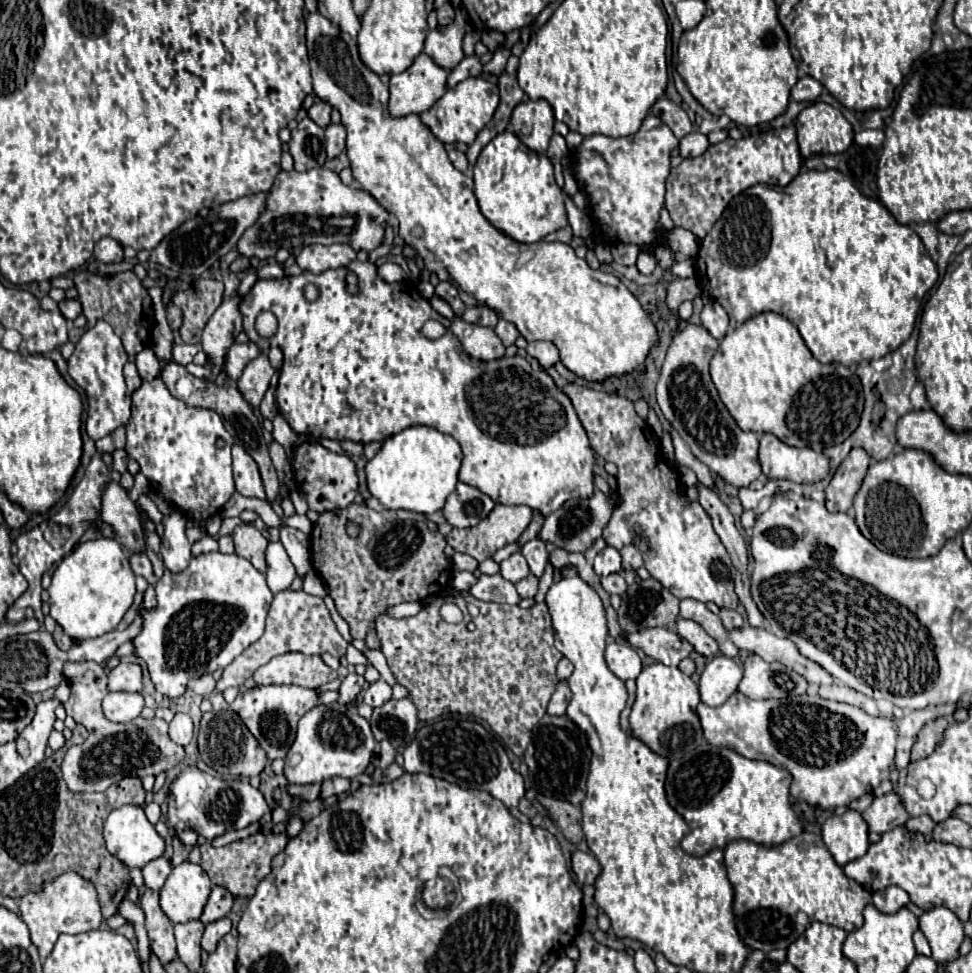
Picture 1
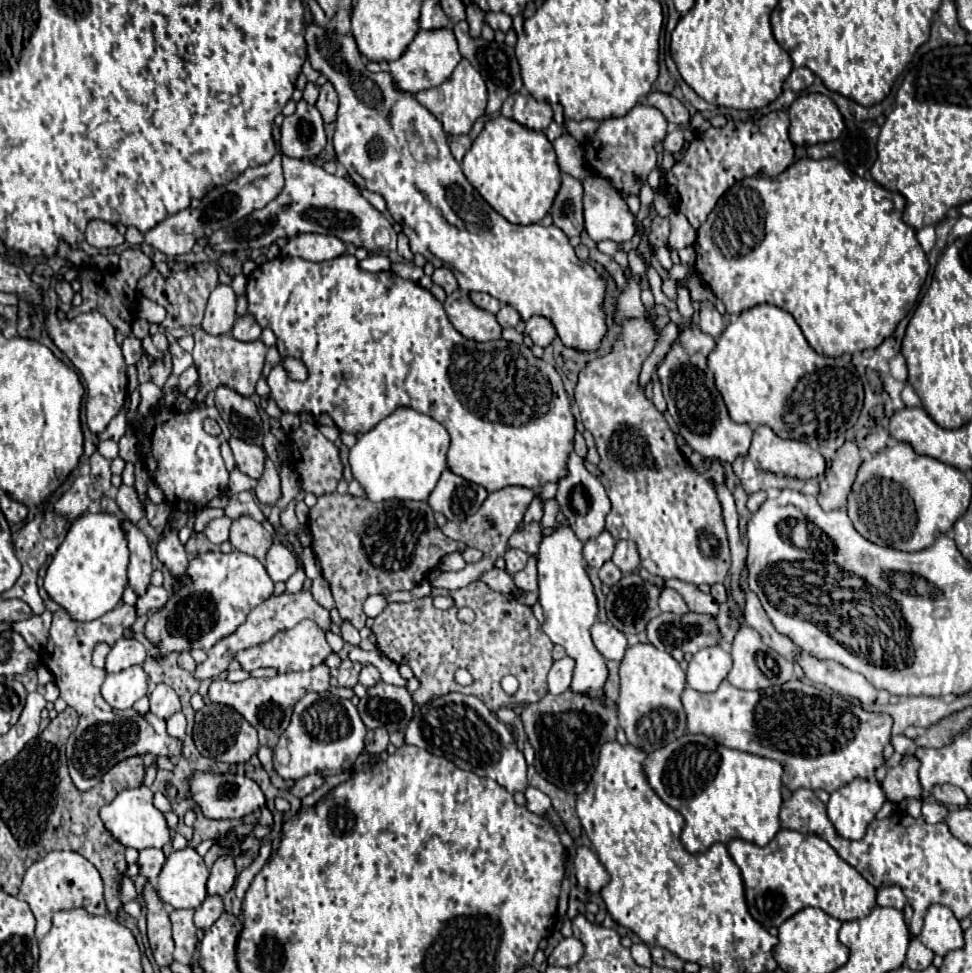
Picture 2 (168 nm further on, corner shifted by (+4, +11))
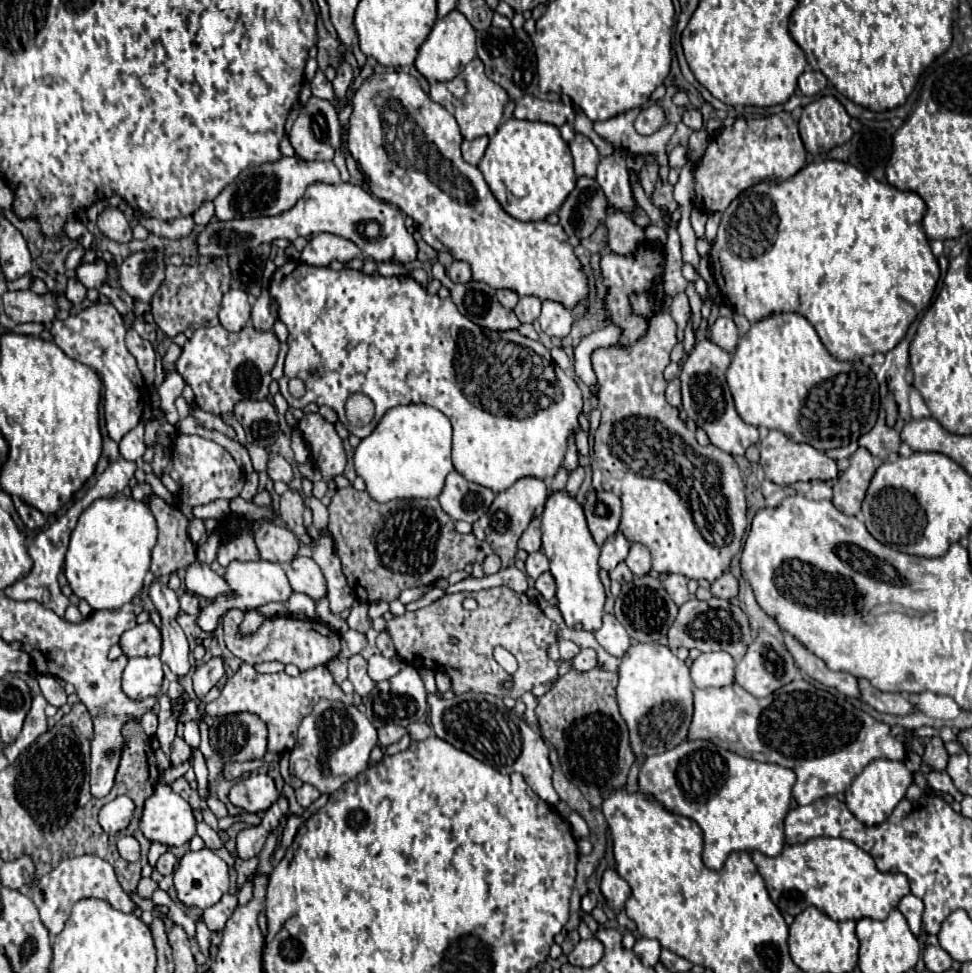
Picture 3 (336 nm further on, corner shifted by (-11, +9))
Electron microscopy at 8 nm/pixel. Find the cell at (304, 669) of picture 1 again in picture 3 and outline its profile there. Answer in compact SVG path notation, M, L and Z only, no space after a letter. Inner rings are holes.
M231 609L223 617L223 633L225 633L225 645L227 649L237 655L241 661L247 661L251 665L263 663L263 661L281 661L281 663L293 663L301 671L313 669L317 665L323 665L339 655L339 633L331 631L327 625L319 621L301 621L293 617L271 617L263 621L263 625L251 633L241 635L239 625L243 623L245 613L239 609Z

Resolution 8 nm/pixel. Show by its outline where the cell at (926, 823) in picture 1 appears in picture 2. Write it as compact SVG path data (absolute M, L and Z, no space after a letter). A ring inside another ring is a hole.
M924 801L924 805L922 805L922 817L926 823L940 823L946 813L948 813L948 809L942 803Z

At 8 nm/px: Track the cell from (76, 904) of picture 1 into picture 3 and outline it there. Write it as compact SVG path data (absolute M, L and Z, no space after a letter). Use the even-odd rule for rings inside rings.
M81 855L81 857L71 857L71 859L63 859L51 873L47 873L45 877L41 877L37 881L37 885L33 885L33 903L39 909L41 921L43 925L49 929L51 935L59 935L65 921L69 919L71 907L85 897L95 897L95 899L105 899L109 901L115 909L123 911L123 913L131 913L137 909L137 905L133 903L133 899L123 891L123 887L119 885L113 867L103 861L97 855Z

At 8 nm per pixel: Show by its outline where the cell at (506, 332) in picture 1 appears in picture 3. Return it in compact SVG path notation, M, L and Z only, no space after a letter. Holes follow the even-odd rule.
M533 295L521 297L513 311L515 311L515 315L517 315L517 319L521 323L533 323L541 313L541 301L537 297L533 297Z

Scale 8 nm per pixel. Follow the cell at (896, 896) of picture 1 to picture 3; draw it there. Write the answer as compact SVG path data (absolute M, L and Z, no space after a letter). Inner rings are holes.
M907 895L907 897L903 897L903 899L901 899L901 903L899 903L899 907L897 907L897 909L905 915L905 919L907 919L907 923L909 923L911 933L913 933L915 937L919 937L919 933L921 933L923 901L921 901L919 897L915 897L915 895Z

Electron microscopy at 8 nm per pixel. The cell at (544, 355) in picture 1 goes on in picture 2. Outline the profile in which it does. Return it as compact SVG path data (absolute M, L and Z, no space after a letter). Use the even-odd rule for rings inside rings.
M534 315L532 319L526 321L526 333L538 347L548 347L556 339L556 329L552 327L552 323L538 315Z

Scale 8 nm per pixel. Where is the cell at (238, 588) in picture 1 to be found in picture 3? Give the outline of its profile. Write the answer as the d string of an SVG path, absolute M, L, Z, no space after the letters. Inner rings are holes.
M233 561L227 569L225 569L225 579L231 587L231 591L235 595L223 595L223 597L217 597L215 601L211 601L209 607L205 607L201 613L199 613L199 625L205 633L213 633L215 627L217 627L217 619L227 613L229 609L241 609L241 611L247 611L247 609L255 609L259 605L265 605L265 603L271 603L271 601L279 601L279 603L285 603L293 589L287 581L287 575L283 571L283 567L279 563L271 563L271 561L249 561L249 563L241 563L241 561Z

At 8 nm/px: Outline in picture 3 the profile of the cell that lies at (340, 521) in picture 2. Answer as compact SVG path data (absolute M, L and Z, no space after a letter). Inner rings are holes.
M349 485L335 491L327 509L327 529L335 539L335 551L347 583L357 599L365 603L391 603L403 589L431 585L467 563L483 563L493 553L491 545L477 541L473 533L457 533L453 519L443 513L437 499L399 499L385 507L375 503L365 491Z

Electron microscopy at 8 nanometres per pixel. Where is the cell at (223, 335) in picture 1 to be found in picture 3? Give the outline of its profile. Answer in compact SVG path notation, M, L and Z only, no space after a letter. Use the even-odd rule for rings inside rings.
M229 289L223 295L221 309L219 309L219 321L227 331L239 331L243 325L247 325L251 315L251 305L249 297L245 291L239 289Z

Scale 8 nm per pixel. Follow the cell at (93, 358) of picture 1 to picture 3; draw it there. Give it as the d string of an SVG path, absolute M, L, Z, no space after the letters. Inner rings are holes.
M93 303L91 307L83 309L79 315L71 315L67 321L53 321L51 327L53 343L63 349L69 357L93 367L105 385L105 421L107 431L113 441L121 441L125 433L137 427L145 409L145 381L137 367L135 357L125 347L125 325L119 311L111 303Z

